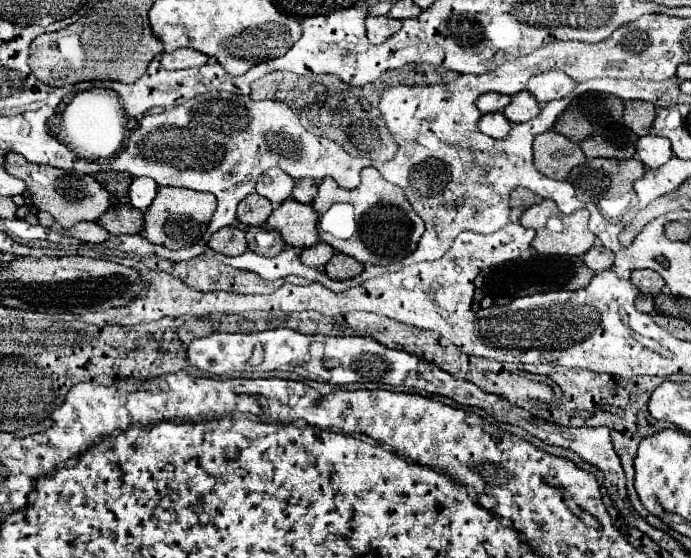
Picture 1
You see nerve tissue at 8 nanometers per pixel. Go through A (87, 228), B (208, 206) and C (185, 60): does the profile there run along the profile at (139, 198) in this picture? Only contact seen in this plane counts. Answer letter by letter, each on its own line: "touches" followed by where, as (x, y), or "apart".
A: apart
B: touches (153, 199)
C: apart

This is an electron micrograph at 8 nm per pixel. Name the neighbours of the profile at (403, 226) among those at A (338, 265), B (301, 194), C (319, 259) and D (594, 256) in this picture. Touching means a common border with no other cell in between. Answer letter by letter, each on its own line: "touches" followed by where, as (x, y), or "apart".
A: touches (351, 257)
B: touches (316, 193)
C: touches (328, 244)
D: apart

